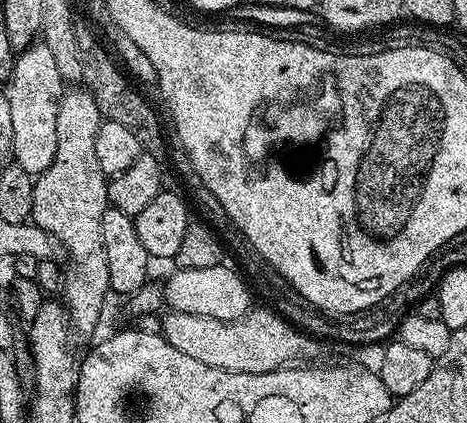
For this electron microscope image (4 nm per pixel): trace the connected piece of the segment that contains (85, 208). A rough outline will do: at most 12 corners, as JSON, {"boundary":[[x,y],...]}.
{"boundary":[[67,90],[32,222],[70,258],[65,306],[90,335],[111,294],[96,161],[104,118]]}

